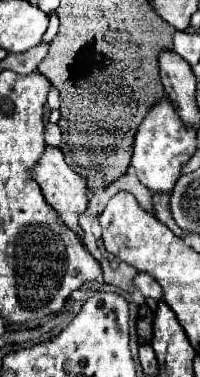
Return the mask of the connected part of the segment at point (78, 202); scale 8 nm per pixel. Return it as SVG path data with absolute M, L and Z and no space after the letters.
M46 147L44 155L40 157L36 169L32 171L32 177L36 179L36 183L40 185L42 193L44 193L44 199L54 207L54 211L60 215L60 219L68 225L68 229L72 229L78 239L82 241L84 239L84 231L80 229L80 223L78 223L78 217L86 211L88 207L88 187L86 187L86 179L80 177L78 173L72 171L72 167L64 161L64 155L60 149L56 147Z

